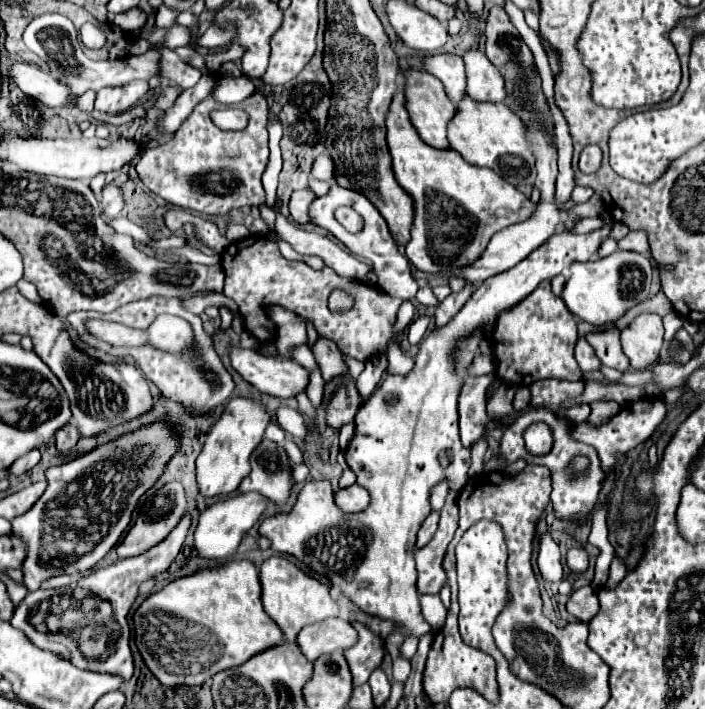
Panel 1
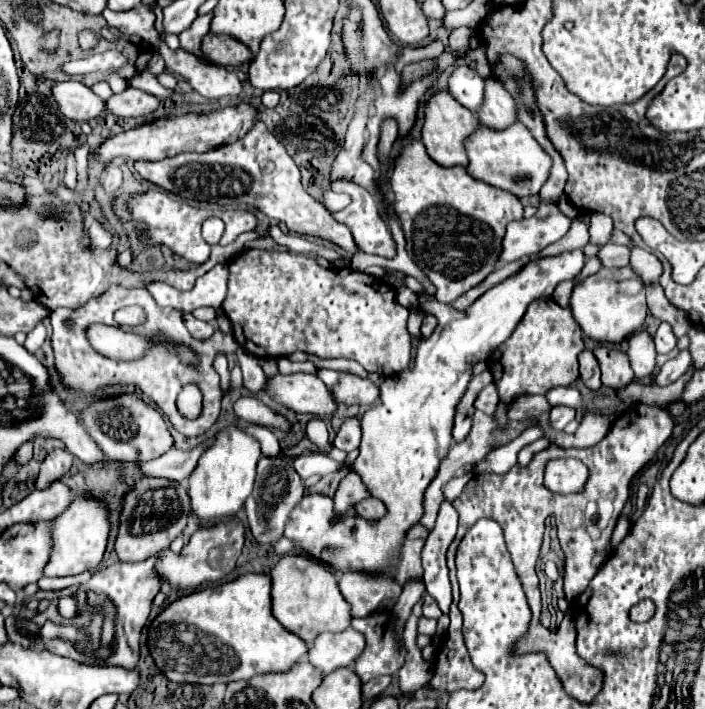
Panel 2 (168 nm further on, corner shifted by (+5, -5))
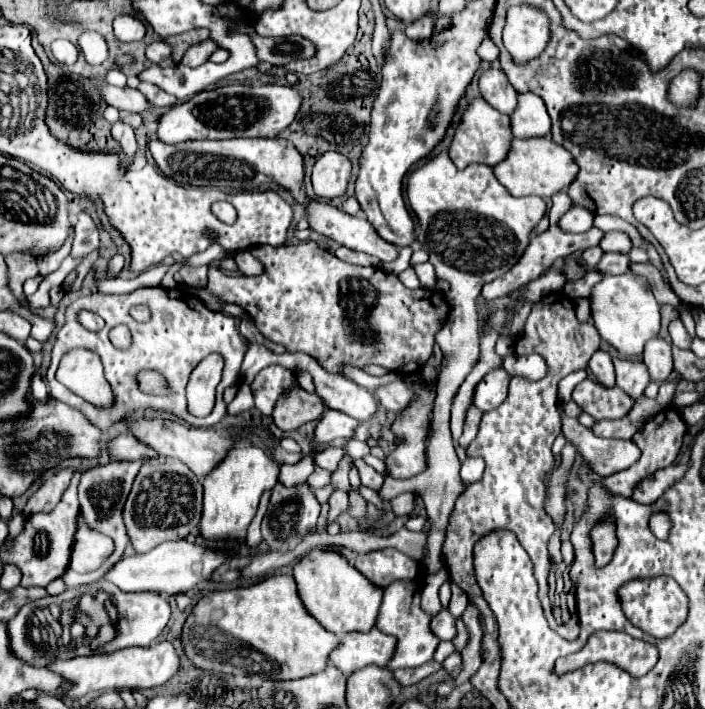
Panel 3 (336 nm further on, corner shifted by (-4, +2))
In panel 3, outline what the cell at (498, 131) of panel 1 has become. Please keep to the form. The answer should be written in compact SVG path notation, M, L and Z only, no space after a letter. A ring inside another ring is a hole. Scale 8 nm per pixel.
M551 137L529 139L529 141L513 139L507 159L501 161L499 165L495 165L493 171L495 171L495 177L499 179L499 183L503 187L507 187L507 191L511 195L515 195L515 197L537 195L537 197L549 199L573 183L573 179L577 175L577 163L573 161L573 155L569 151L565 151L561 145L553 143Z

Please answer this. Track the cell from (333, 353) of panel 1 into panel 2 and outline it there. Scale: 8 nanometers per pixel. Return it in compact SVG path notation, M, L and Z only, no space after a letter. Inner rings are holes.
M342 374L336 386L330 388L332 396L336 396L338 402L344 404L358 404L358 406L370 406L378 400L378 388L360 376L354 374Z

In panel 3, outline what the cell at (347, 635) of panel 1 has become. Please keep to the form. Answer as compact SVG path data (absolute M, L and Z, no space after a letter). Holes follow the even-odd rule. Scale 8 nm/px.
M377 627L367 633L347 633L343 643L329 655L329 661L341 669L341 673L351 675L367 665L385 667L397 647L397 639L381 633Z

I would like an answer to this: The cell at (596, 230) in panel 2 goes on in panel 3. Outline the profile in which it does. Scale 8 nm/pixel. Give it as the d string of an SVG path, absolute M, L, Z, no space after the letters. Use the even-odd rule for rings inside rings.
M613 231L613 233L607 233L599 245L605 253L629 253L631 251L631 241L625 233L619 233L619 231Z

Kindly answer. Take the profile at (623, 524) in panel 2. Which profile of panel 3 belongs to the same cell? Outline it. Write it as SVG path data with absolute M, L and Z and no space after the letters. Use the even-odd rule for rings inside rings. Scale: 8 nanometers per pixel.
M689 463L685 465L673 465L667 469L659 469L657 473L641 479L633 489L633 499L639 503L653 503L657 501L665 489L669 489L675 481L679 481L689 469Z

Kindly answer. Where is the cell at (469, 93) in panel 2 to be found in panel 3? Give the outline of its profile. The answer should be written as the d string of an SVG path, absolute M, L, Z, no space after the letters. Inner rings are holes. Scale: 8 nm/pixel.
M491 67L487 73L483 73L479 79L479 87L483 99L497 111L511 115L513 107L517 107L517 91L513 89L513 85L501 69Z

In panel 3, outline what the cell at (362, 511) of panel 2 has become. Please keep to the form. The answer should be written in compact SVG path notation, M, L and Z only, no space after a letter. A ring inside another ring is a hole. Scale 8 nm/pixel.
M403 493L391 501L395 515L411 515L417 505L417 497L413 493Z

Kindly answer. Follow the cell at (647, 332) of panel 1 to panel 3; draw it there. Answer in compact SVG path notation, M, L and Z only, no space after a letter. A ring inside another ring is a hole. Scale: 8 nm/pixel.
M659 337L647 341L643 351L643 363L649 369L649 375L657 383L665 383L673 373L673 359L671 359L671 345Z

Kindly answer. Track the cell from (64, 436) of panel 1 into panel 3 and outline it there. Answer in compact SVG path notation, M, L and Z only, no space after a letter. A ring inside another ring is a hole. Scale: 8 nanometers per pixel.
M63 469L59 471L57 475L53 475L51 479L47 479L33 495L31 499L27 501L25 509L23 509L23 515L29 517L33 513L49 513L59 501L61 501L61 495L65 493L65 489L69 487L69 481L73 477L73 471L71 469Z

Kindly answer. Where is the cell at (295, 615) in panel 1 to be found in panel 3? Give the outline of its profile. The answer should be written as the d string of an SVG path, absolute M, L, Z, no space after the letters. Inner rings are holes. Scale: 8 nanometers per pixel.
M311 551L293 567L293 575L303 605L327 631L345 635L349 631L369 631L375 627L383 589L367 581L367 577L351 567L343 555L333 551Z

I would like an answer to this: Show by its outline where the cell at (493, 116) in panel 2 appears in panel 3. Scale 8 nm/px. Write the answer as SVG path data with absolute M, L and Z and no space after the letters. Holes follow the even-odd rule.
M521 93L519 105L511 115L513 135L521 139L547 137L551 133L551 119L547 107L539 95Z

